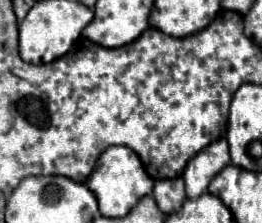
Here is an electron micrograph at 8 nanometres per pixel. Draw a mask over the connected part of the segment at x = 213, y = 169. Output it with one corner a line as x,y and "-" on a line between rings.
217,139
211,145
207,145
205,149
201,149
201,153
197,153
197,157
193,157
193,161
189,161
189,165
185,167
185,173
183,173
187,197
193,199
193,197
199,197
201,193
205,193
211,179
225,165
229,165
229,161
231,161
229,145
225,139

